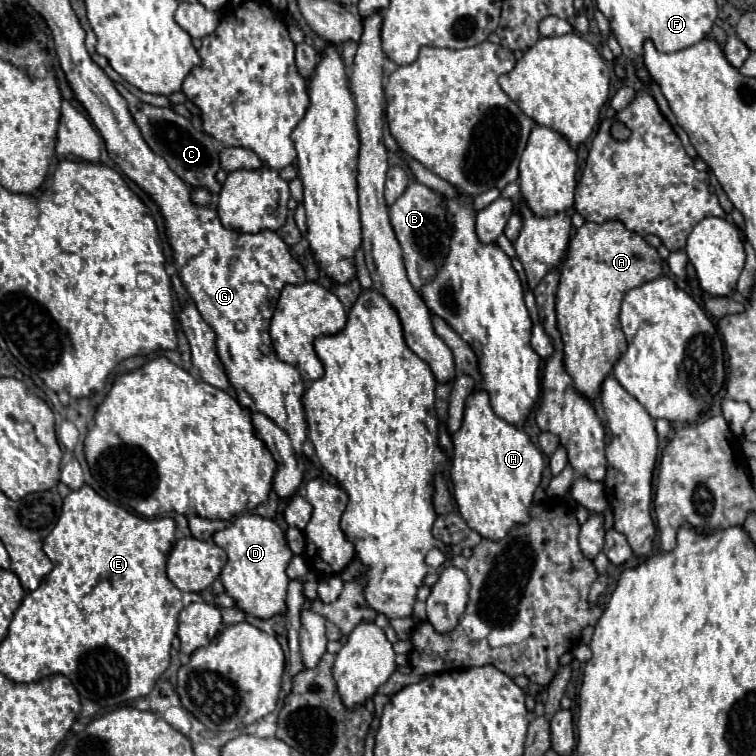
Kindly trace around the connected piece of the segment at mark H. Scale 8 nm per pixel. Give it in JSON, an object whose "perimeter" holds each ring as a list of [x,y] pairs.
{"perimeter":[[[474,391],[468,395],[464,421],[462,427],[452,435],[452,443],[454,443],[454,459],[452,459],[450,477],[454,483],[454,499],[458,503],[460,515],[466,519],[470,529],[478,531],[486,539],[498,541],[506,537],[506,533],[510,533],[512,527],[526,523],[530,519],[528,509],[532,503],[532,495],[542,479],[544,457],[520,427],[506,423],[492,411],[486,391]]]}

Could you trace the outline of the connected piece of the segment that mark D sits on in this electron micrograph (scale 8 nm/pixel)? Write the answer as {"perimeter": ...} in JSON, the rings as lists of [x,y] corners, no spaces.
{"perimeter":[[[238,515],[226,529],[214,535],[214,543],[228,553],[228,563],[220,573],[228,595],[236,599],[238,607],[252,617],[268,619],[286,611],[286,567],[292,559],[292,551],[286,543],[284,531],[272,519],[260,515]]]}

